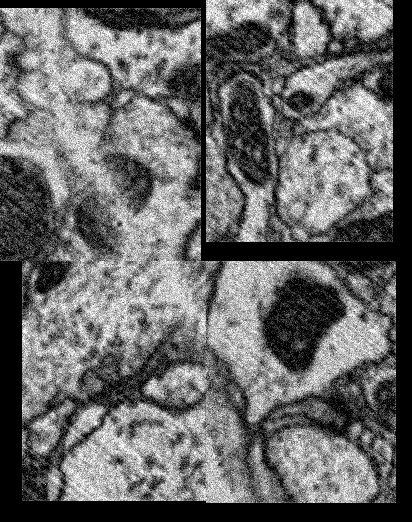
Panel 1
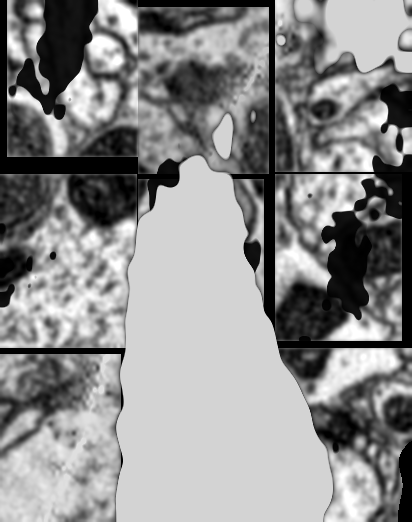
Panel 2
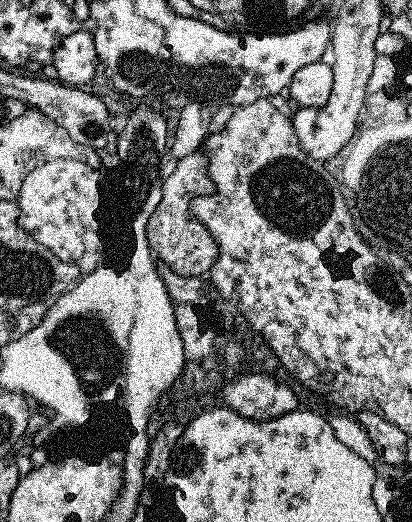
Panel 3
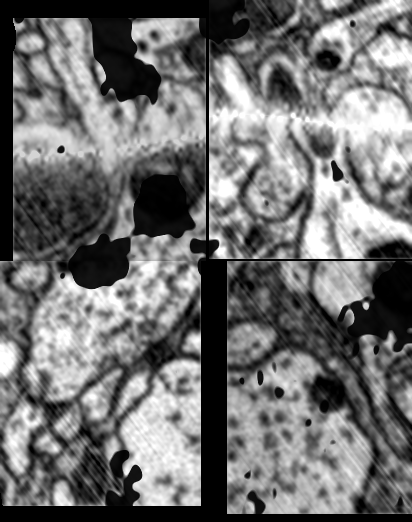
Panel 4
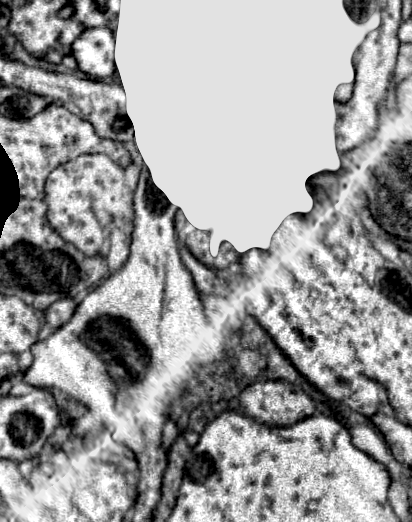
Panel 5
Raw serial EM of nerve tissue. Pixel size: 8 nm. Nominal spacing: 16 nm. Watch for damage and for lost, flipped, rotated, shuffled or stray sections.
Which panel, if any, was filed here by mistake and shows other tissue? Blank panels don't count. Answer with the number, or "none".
none

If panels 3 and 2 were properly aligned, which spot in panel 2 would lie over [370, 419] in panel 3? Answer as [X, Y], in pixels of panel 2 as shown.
[3, 409]

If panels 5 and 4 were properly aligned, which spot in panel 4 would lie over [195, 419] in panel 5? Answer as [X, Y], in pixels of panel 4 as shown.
[325, 346]

